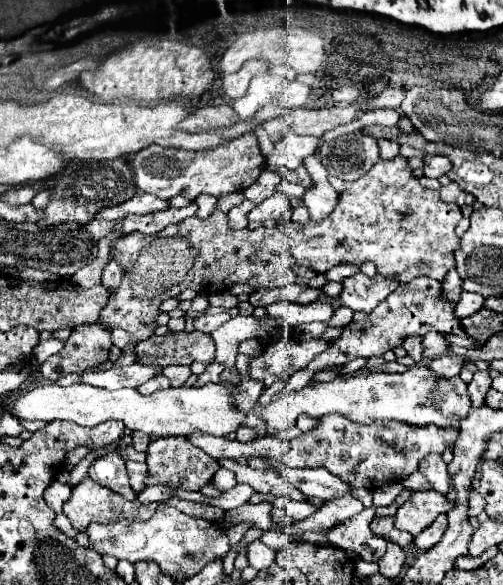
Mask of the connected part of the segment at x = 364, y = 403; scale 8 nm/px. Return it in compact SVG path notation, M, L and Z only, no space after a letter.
M418 365L406 369L400 375L370 373L370 375L356 375L346 381L336 379L328 383L314 383L290 397L274 395L268 407L256 405L254 411L268 425L268 429L284 431L296 425L300 413L306 413L314 419L328 413L340 413L350 421L364 425L370 425L372 421L396 419L396 421L412 423L414 427L424 427L428 423L438 427L460 427L460 421L466 419L470 407L472 405L468 399L466 383L460 377L452 377L452 379L440 377L434 375L430 367Z

